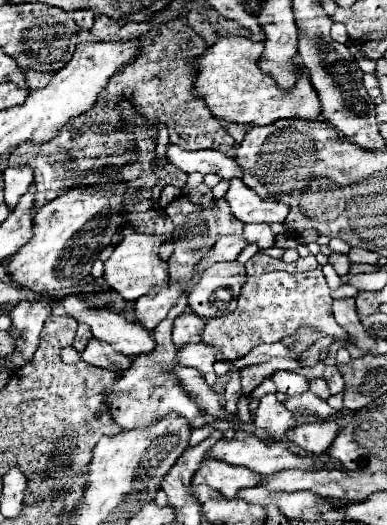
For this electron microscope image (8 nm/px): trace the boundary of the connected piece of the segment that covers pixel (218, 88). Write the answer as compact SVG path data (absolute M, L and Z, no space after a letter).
M223 37L197 61L197 81L195 95L203 97L211 115L231 123L251 123L269 125L283 117L293 119L319 119L321 101L309 83L303 69L297 69L297 83L289 91L281 91L277 81L263 73L259 67L263 55L263 41L251 41L247 37Z

